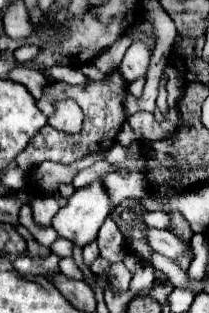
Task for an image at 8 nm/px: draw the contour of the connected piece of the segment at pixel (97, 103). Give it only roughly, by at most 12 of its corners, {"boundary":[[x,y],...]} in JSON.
{"boundary":[[120,72],[104,82],[50,84],[38,108],[72,98],[78,134],[36,134],[18,154],[24,170],[106,152],[126,120]]}

